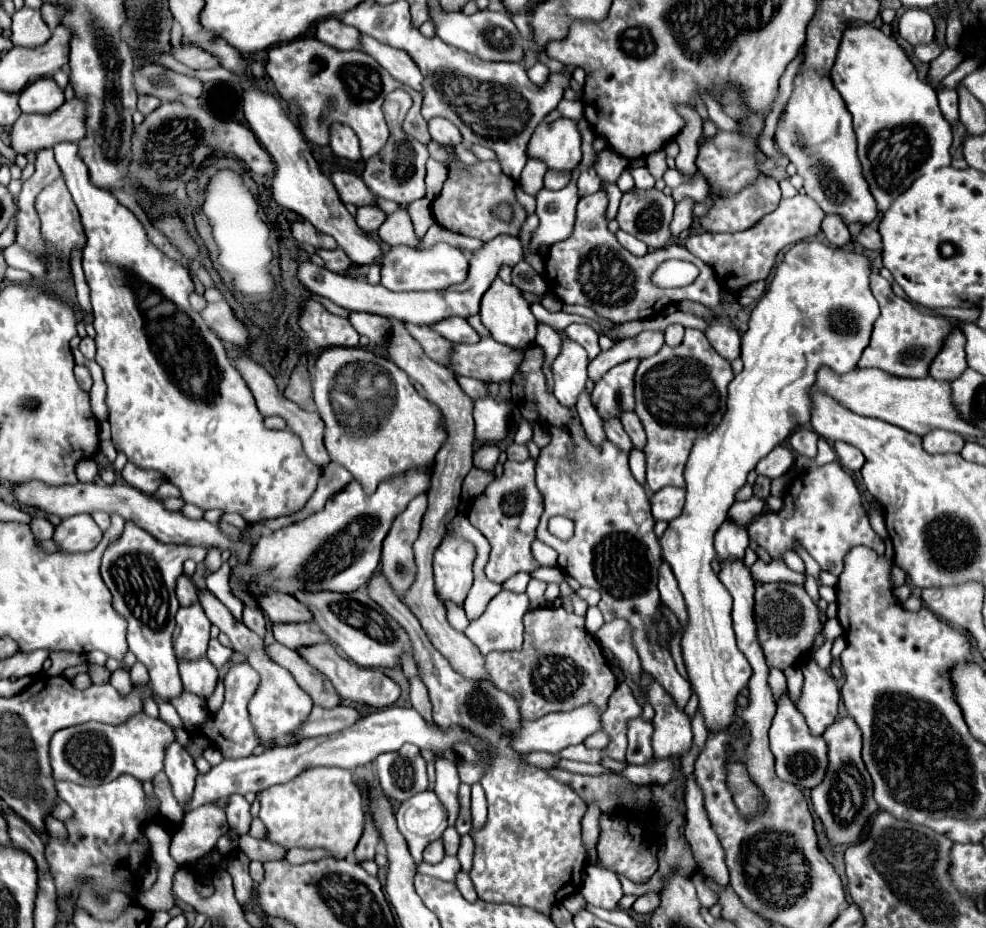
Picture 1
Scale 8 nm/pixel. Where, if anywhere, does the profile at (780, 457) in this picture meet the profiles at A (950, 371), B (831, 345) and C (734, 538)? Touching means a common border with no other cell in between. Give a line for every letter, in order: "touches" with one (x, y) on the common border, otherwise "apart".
A: apart
B: touches (768, 453)
C: apart

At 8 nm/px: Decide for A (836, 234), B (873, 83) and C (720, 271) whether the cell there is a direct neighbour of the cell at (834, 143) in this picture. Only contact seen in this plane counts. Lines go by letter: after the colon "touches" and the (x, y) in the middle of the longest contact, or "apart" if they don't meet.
A: touches (839, 216)
B: touches (855, 142)
C: touches (815, 202)

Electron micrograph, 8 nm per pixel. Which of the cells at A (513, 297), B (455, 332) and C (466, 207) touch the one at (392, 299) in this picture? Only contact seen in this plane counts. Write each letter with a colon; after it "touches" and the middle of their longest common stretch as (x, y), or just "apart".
A: touches (484, 294)
B: touches (446, 318)
C: touches (501, 233)

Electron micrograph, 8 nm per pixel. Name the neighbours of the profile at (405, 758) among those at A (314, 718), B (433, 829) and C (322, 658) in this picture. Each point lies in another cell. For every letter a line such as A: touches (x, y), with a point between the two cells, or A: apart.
A: apart
B: touches (414, 795)
C: apart

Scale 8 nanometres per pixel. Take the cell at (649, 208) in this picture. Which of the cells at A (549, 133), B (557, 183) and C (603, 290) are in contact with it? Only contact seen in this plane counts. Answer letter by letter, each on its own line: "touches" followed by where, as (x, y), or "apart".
A: apart
B: apart
C: touches (660, 247)

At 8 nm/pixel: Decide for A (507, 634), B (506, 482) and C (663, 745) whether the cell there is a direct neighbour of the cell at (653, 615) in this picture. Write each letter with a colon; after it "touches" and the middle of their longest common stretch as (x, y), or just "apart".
A: apart
B: touches (542, 499)
C: touches (668, 694)

